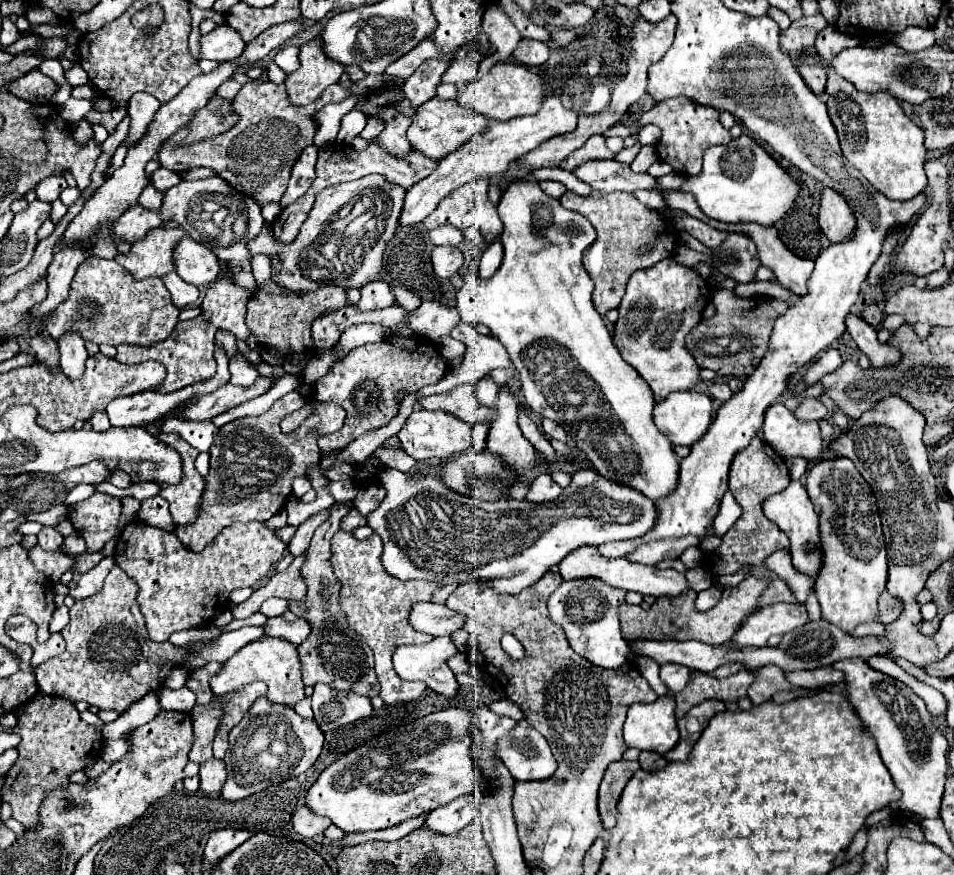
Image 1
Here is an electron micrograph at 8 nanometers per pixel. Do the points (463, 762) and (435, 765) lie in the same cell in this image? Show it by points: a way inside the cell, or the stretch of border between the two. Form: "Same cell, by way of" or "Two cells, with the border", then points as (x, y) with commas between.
Same cell, by way of (449, 762)

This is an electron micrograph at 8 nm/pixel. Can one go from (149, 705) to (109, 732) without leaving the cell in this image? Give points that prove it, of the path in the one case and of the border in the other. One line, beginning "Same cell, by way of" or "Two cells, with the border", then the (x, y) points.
Same cell, by way of (129, 719)

